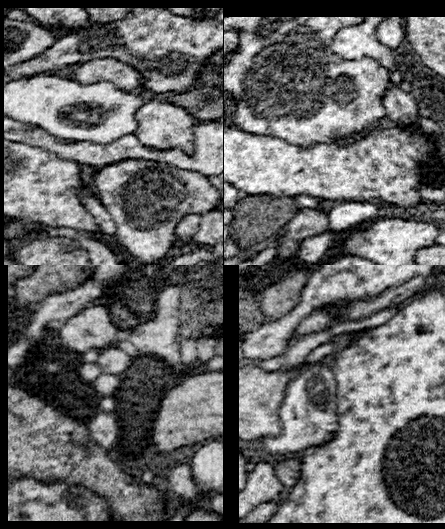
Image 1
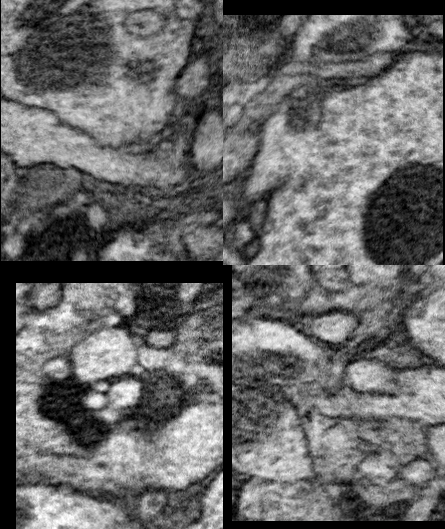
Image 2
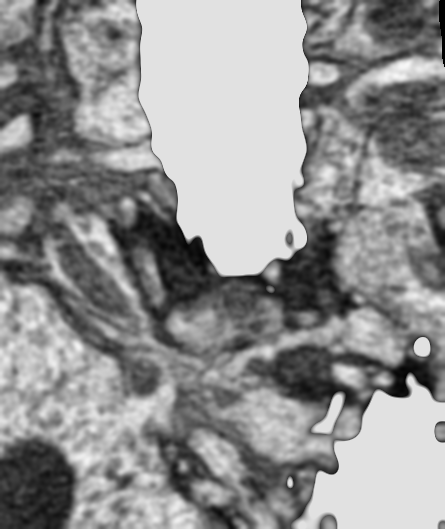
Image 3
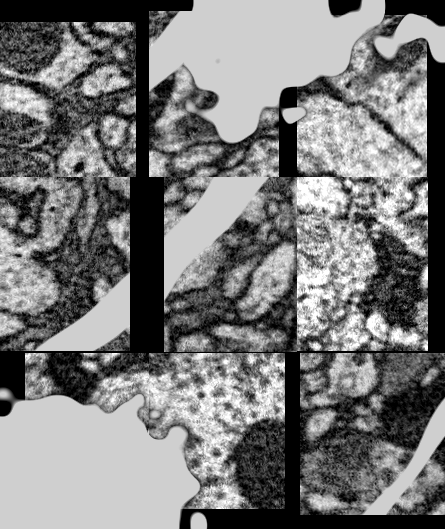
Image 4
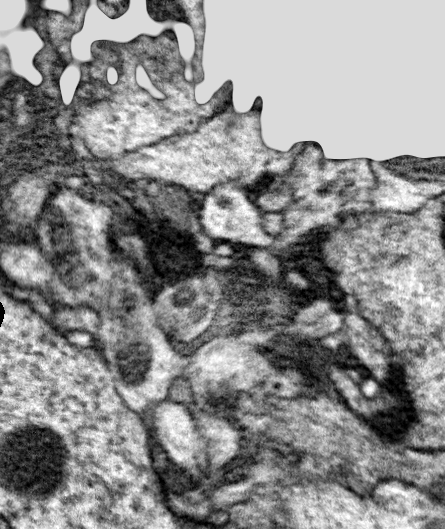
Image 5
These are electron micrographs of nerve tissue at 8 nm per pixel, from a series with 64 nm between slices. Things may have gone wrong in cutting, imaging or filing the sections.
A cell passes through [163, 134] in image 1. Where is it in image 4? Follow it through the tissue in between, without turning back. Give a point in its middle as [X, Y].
[112, 132]

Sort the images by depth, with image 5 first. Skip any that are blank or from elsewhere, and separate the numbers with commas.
5, 4, 3, 2, 1

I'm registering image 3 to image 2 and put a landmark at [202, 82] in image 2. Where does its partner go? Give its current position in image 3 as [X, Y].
[43, 89]

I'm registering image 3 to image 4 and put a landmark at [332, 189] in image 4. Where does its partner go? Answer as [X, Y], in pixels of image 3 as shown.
[372, 183]

